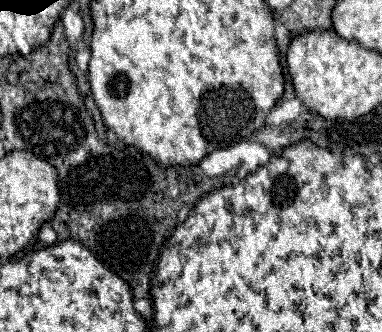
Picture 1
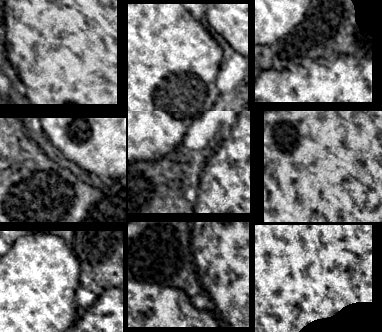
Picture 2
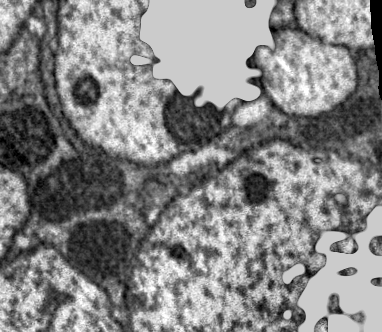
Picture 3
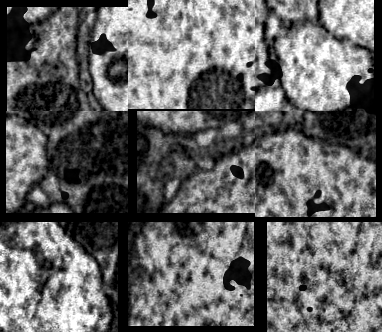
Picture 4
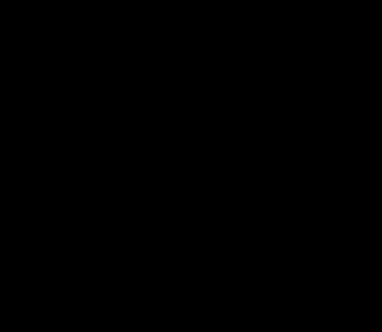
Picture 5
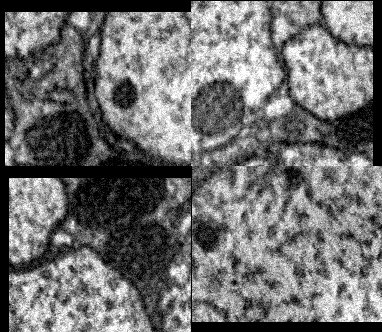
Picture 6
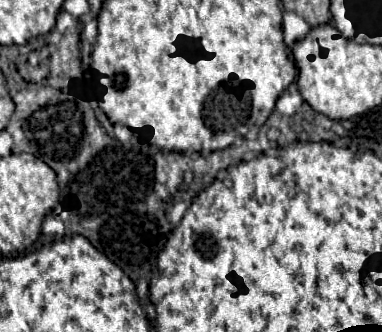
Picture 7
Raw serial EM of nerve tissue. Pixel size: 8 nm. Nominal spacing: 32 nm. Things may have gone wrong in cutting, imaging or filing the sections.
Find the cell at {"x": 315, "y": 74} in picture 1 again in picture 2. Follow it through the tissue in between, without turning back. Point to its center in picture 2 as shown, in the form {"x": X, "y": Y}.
{"x": 259, "y": 4}

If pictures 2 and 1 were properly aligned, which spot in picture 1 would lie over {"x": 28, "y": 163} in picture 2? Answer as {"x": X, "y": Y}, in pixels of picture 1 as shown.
{"x": 59, "y": 89}

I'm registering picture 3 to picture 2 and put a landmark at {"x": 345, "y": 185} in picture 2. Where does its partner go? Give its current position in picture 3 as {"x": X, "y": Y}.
{"x": 287, "y": 259}

